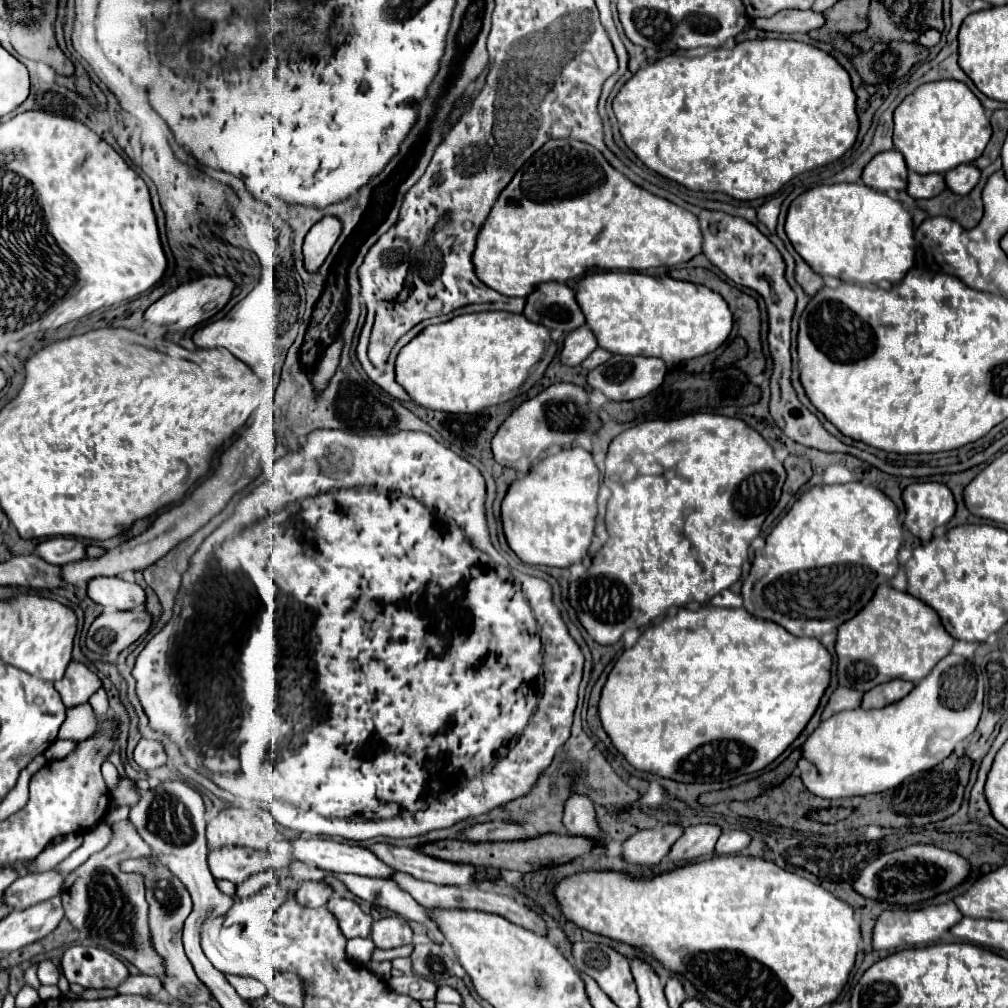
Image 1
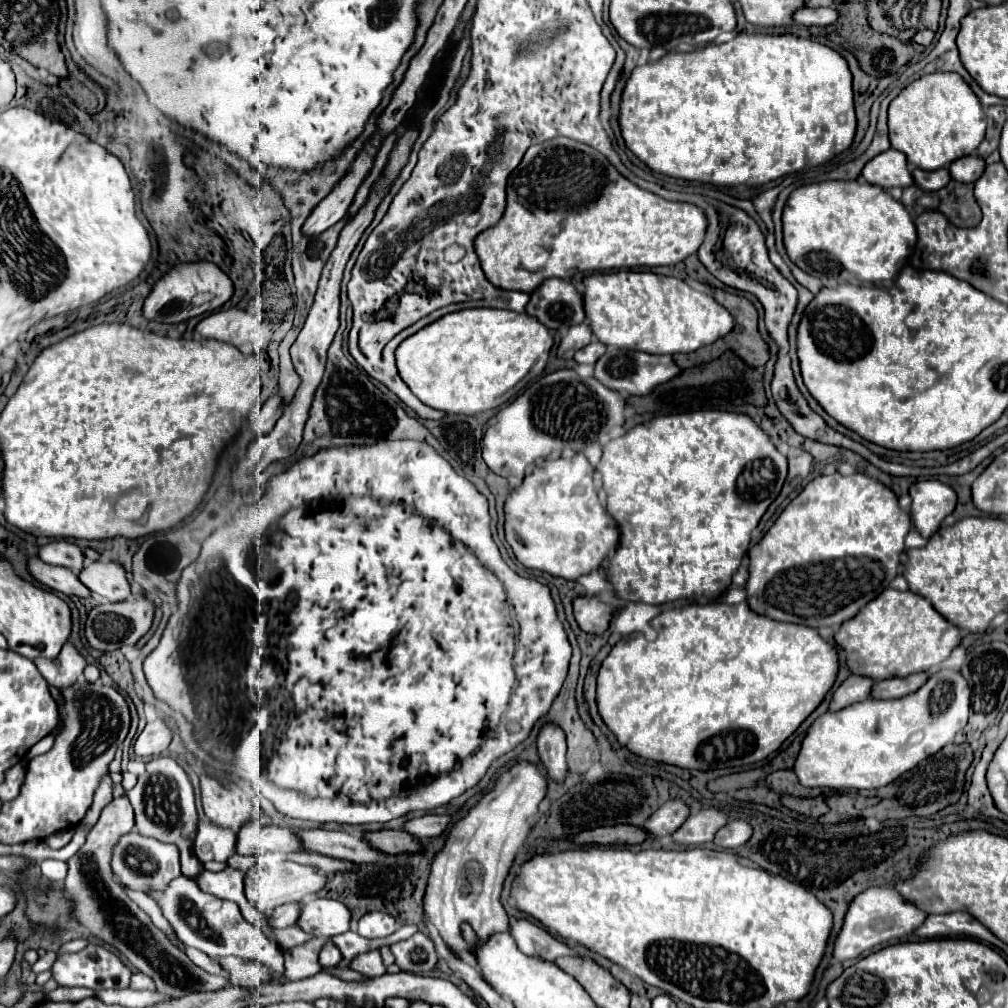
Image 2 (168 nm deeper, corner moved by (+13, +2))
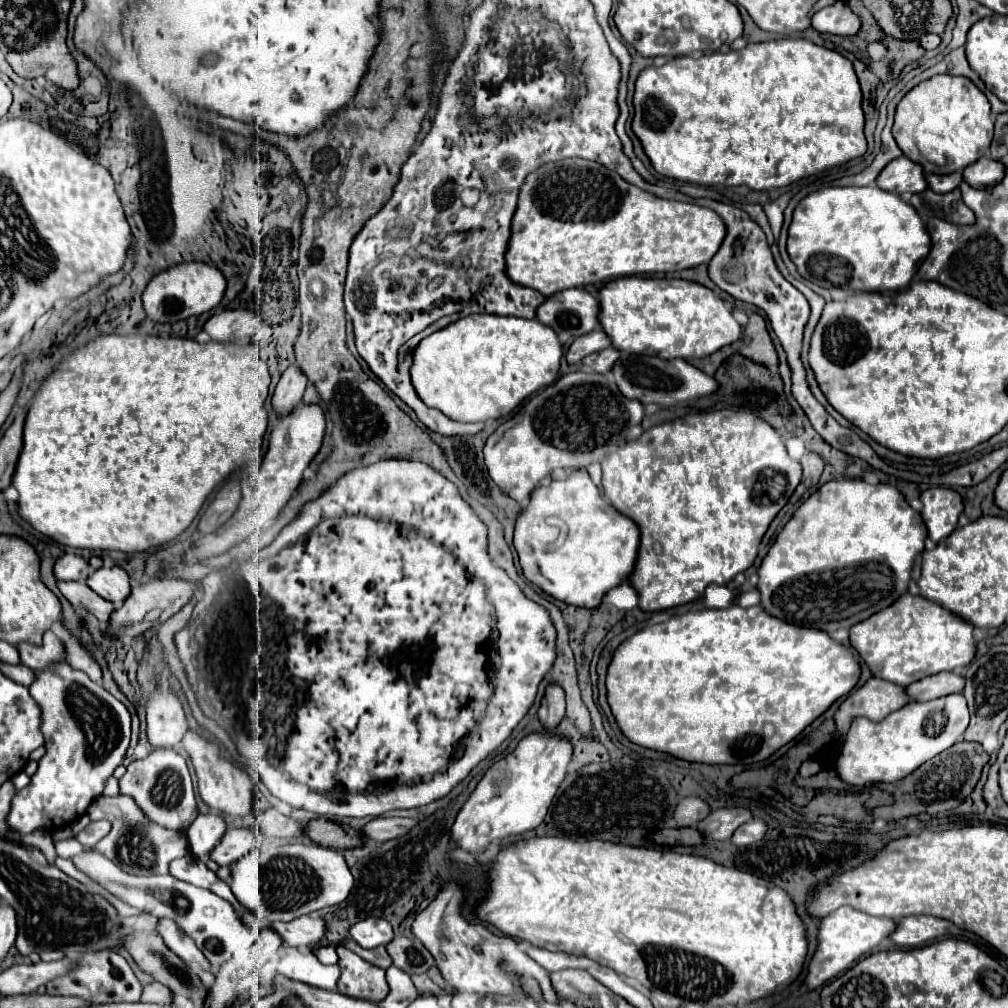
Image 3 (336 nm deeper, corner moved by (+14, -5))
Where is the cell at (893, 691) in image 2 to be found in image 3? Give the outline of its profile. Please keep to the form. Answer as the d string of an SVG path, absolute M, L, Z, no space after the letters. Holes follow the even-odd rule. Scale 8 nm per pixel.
M942 671L930 677L924 677L912 685L906 687L906 695L914 701L930 701L942 695L950 693L960 693L962 691L964 677L954 671Z

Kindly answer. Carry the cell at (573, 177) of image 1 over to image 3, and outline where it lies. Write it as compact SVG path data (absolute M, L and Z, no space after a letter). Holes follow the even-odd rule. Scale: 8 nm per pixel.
M580 157L550 161L540 171L526 175L518 207L512 217L512 235L506 249L506 275L512 283L532 287L544 297L570 287L582 287L614 277L644 273L674 273L708 263L718 251L724 235L722 219L700 205L660 199L646 193L604 165Z

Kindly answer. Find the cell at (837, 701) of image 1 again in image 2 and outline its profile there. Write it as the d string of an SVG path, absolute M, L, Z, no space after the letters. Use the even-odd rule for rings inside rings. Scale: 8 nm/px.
M851 676L847 678L847 682L843 682L831 704L829 704L829 710L831 712L837 712L837 710L843 710L847 708L849 704L855 704L855 702L861 702L861 700L867 700L871 696L871 688L873 688L875 680L867 678L867 676Z

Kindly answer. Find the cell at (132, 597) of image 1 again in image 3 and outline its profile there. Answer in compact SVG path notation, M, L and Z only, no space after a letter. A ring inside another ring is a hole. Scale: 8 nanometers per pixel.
M100 567L92 575L88 575L86 583L94 593L114 603L116 607L122 605L130 595L128 573L122 567Z

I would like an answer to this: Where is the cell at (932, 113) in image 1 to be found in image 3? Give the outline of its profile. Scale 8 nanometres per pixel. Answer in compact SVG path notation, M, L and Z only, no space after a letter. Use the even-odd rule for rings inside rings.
M936 75L910 89L896 107L892 135L902 153L926 173L962 171L988 153L994 121L986 95L966 77Z

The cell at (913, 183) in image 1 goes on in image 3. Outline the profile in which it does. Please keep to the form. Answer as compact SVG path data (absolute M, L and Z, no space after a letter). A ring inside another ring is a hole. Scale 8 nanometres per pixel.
M954 173L954 175L926 175L926 183L932 191L938 193L946 193L954 187L958 187L962 183L962 175Z

